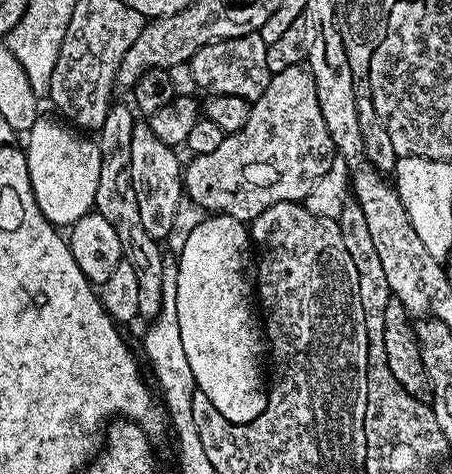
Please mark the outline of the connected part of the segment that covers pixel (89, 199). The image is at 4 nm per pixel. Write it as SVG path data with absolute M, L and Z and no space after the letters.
M38 117L27 132L29 140L23 143L23 150L33 196L43 217L58 229L68 229L75 221L79 221L79 217L94 210L96 189L99 186L101 148L94 140L92 143L84 139L81 136L84 134L78 133L72 126L61 123Z

